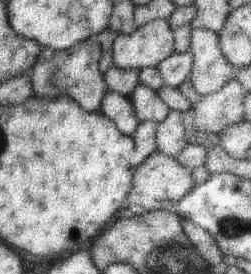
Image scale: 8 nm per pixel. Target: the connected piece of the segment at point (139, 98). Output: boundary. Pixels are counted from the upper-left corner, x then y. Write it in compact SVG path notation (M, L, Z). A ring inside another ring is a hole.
M137 85L129 97L140 122L163 122L172 112L159 92L156 89L149 88L149 85Z

